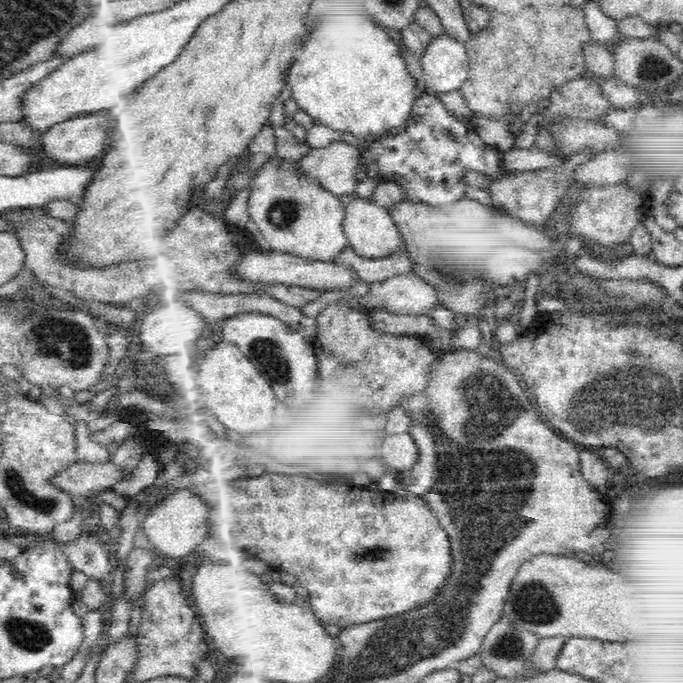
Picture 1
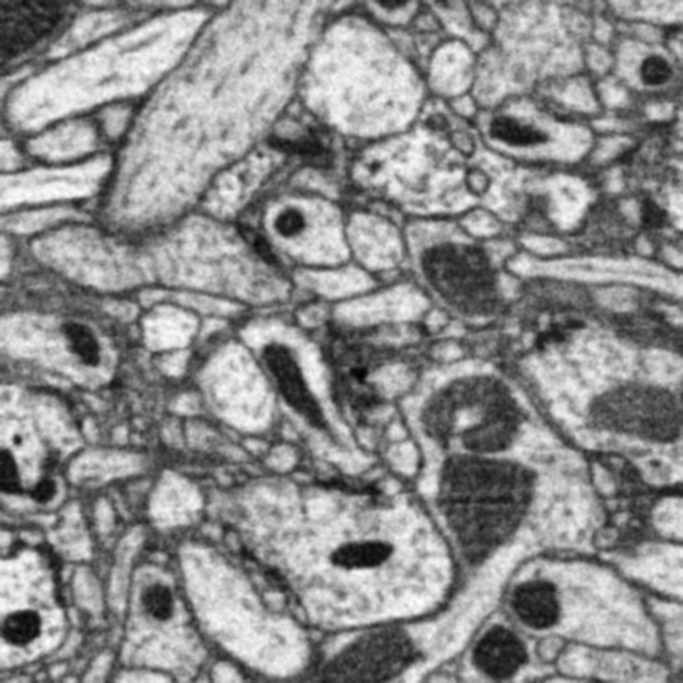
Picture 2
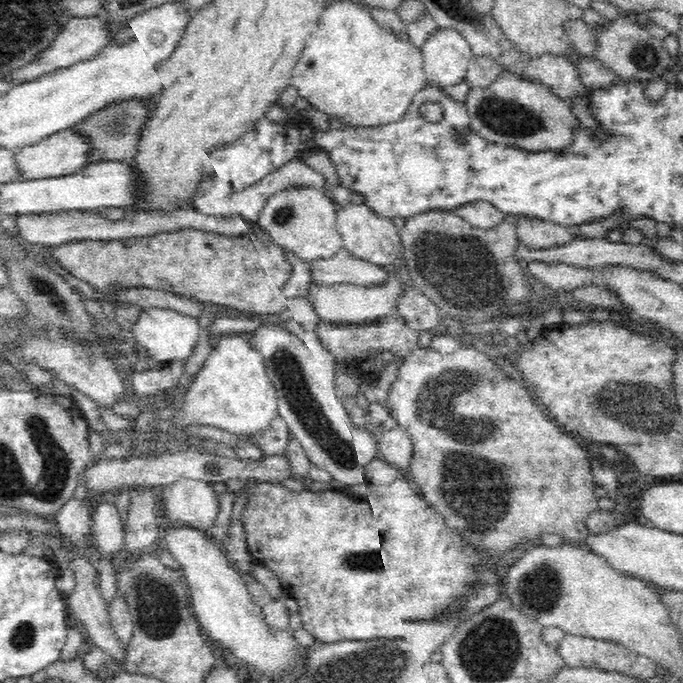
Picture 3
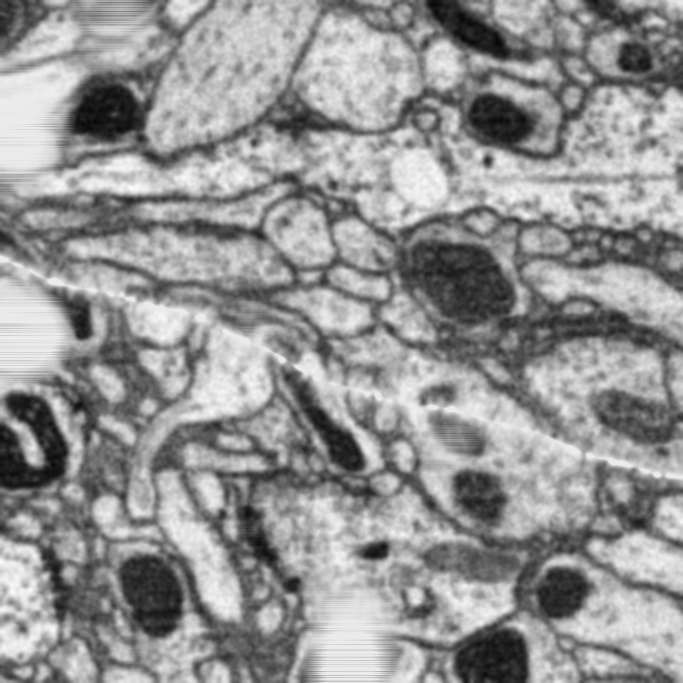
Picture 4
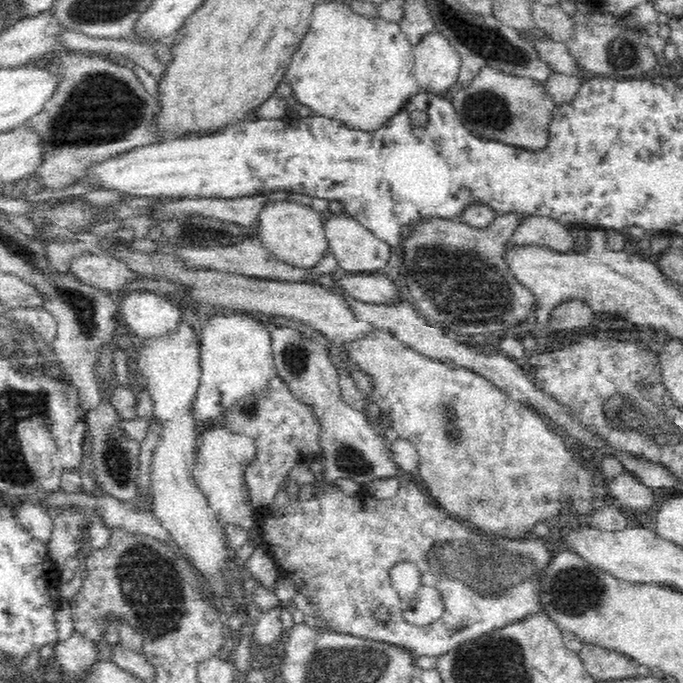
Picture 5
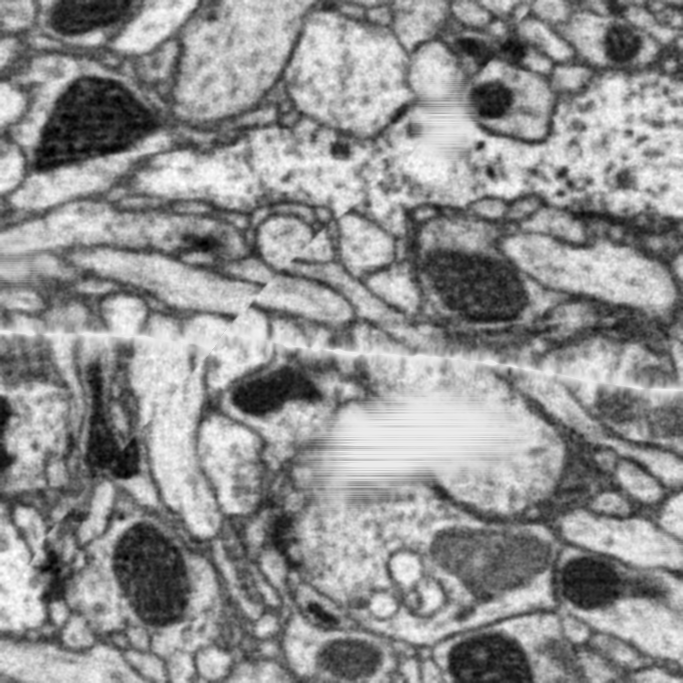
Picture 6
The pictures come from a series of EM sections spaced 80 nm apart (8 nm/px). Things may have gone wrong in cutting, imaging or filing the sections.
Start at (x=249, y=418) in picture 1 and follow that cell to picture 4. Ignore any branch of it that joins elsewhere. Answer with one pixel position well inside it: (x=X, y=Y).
(x=232, y=377)

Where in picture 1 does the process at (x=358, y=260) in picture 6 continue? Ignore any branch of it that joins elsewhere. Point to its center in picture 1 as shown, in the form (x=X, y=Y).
(x=370, y=229)

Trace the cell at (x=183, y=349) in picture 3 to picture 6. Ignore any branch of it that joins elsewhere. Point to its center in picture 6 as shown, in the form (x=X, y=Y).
(x=124, y=313)

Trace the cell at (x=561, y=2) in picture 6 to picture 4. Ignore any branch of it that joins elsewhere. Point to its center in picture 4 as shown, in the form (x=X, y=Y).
(x=570, y=34)

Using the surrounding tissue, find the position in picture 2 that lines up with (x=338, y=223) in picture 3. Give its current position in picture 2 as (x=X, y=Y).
(x=342, y=232)

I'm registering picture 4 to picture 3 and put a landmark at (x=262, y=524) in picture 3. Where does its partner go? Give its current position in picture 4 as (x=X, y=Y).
(x=262, y=516)

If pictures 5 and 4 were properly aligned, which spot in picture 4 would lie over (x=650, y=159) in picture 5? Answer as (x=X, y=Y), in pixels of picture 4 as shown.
(x=654, y=161)

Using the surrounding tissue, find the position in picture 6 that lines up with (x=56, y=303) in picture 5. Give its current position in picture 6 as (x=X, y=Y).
(x=37, y=307)

